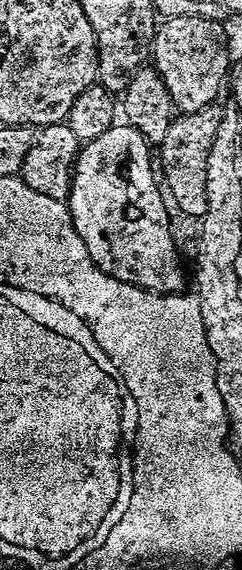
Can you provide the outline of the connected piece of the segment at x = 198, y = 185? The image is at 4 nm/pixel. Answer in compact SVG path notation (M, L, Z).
M210 105L198 111L174 114L169 120L167 133L163 133L159 144L159 175L163 180L164 190L172 206L177 206L183 214L190 215L193 221L200 220L207 213L207 153L211 151L211 141L215 139L215 132L219 129L221 112L220 106Z

